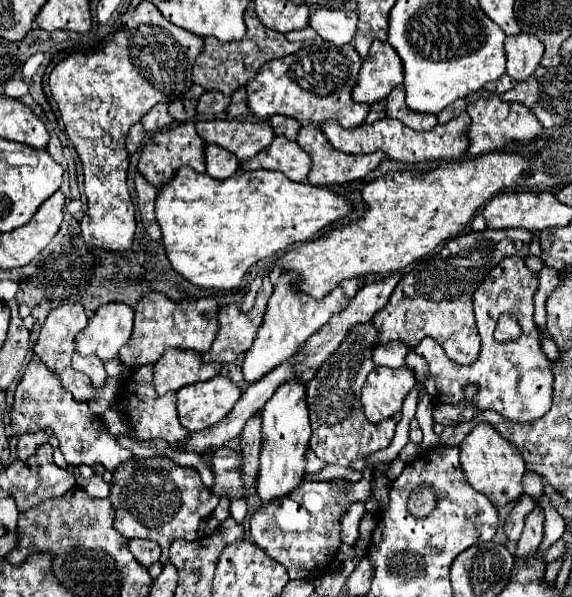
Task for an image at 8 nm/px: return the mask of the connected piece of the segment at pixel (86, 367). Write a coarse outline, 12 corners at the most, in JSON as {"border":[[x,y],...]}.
{"border":[[73,355],[73,369],[85,373],[95,389],[107,381],[103,361]]}

